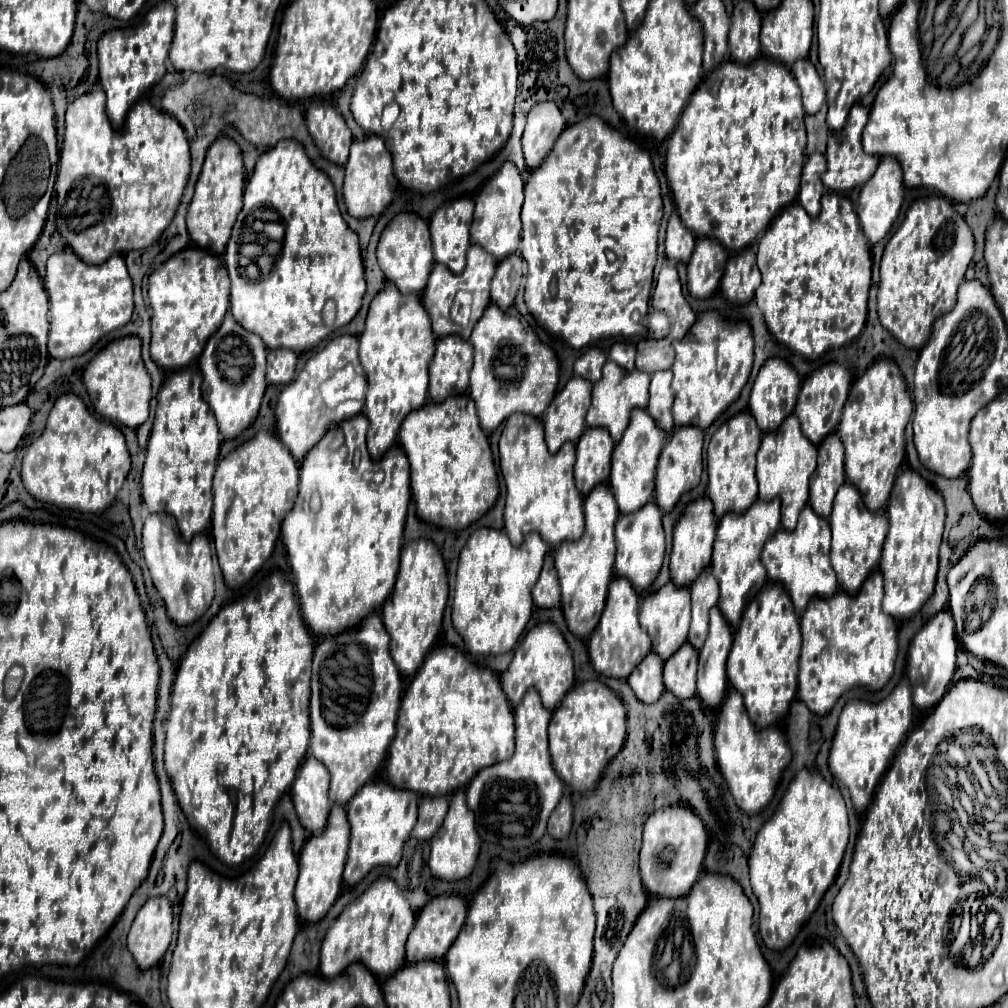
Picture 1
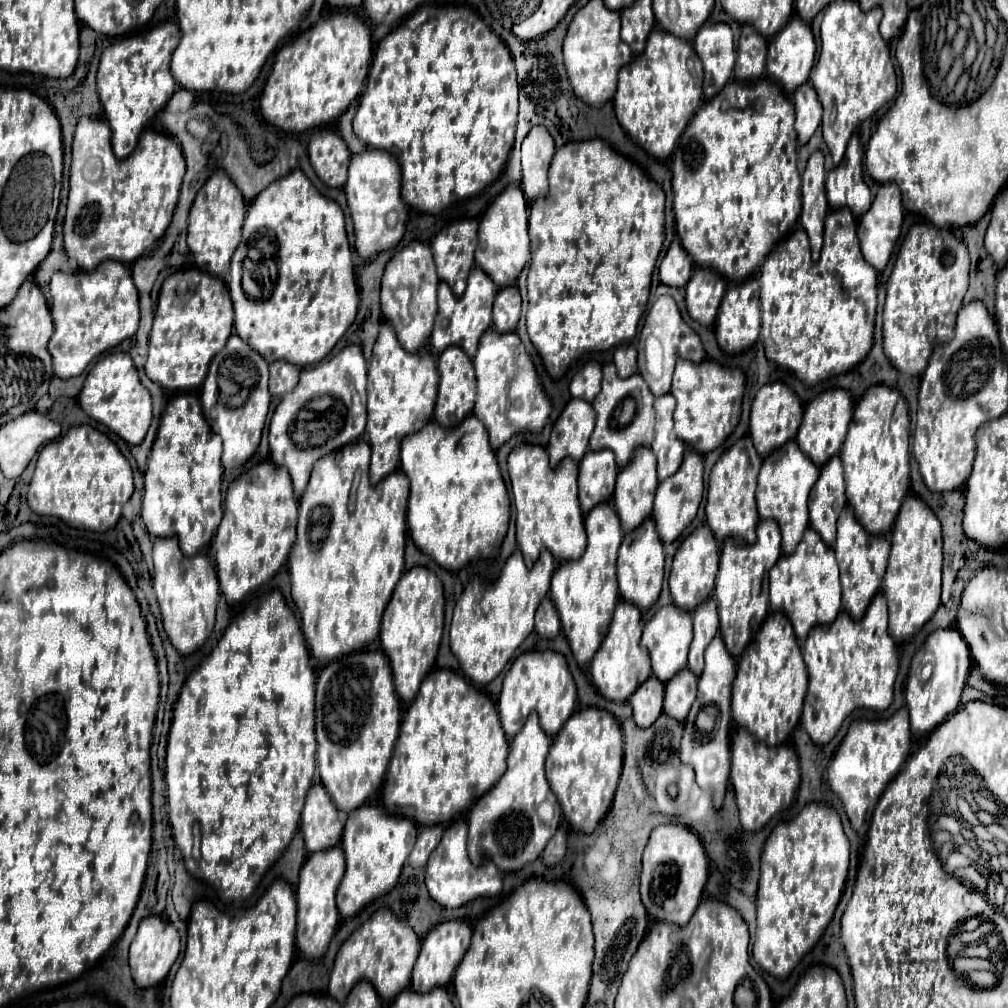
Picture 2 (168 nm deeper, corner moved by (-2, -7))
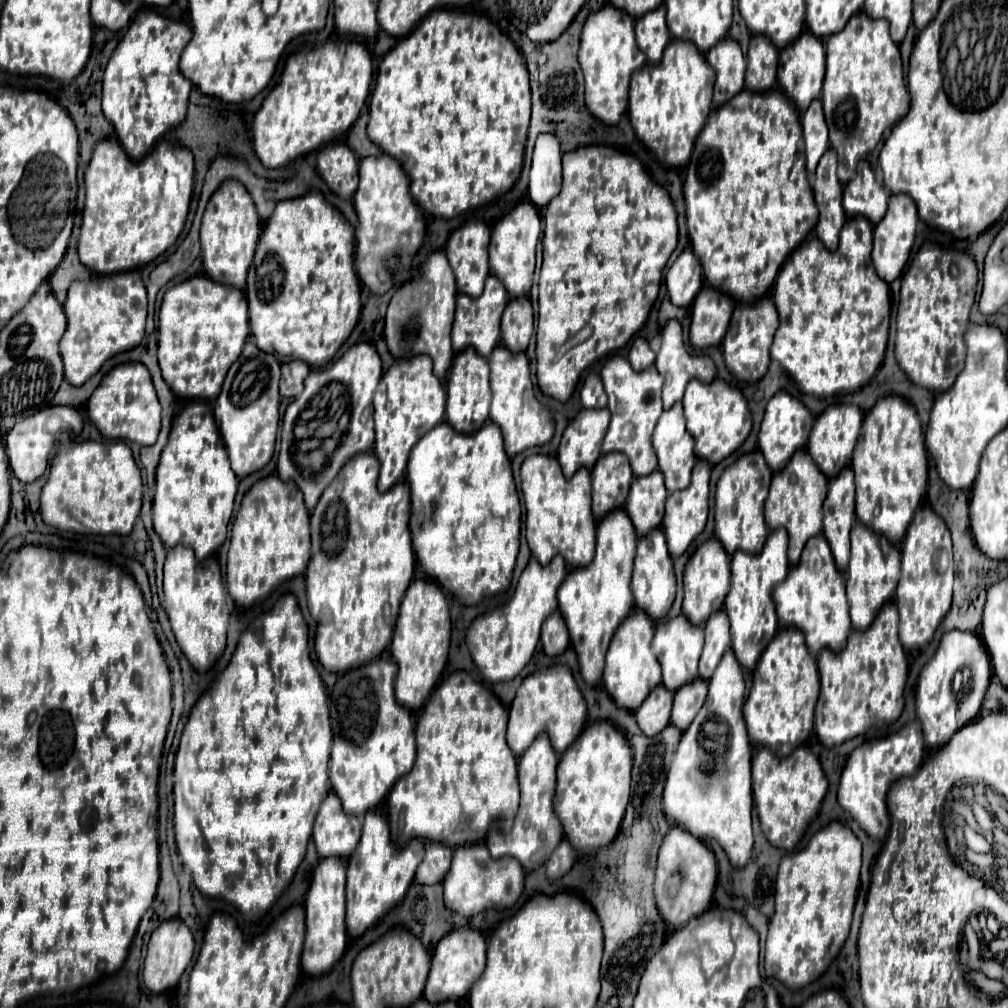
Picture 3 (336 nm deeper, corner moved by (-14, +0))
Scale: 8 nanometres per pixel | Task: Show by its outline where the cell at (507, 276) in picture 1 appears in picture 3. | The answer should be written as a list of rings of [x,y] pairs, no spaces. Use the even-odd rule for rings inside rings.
[[[528,296],[514,298],[508,302],[501,319],[502,346],[510,352],[518,354],[528,348],[530,336],[534,332],[534,318],[532,318],[532,304]]]

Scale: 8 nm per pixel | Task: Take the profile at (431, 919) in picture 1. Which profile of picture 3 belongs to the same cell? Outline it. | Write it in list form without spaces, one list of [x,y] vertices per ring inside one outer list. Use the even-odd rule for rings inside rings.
[[[470,928],[454,930],[450,934],[446,934],[434,948],[432,968],[430,968],[430,976],[426,982],[424,998],[430,1004],[442,1004],[446,1000],[462,1000],[470,992],[472,984],[482,976],[484,968],[486,968],[486,940],[484,940],[484,936]]]

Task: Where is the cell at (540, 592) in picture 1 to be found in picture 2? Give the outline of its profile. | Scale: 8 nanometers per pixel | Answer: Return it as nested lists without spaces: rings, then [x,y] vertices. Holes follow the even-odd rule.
[[[550,597],[542,599],[542,603],[538,605],[536,611],[536,631],[542,637],[556,637],[560,633],[560,619],[558,619],[558,611],[552,603]]]

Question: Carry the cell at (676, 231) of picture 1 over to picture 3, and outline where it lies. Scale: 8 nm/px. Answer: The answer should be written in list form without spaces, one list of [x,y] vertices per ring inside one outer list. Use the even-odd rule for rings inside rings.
[[[686,248],[666,272],[666,290],[674,306],[688,308],[702,288],[702,268],[694,252]]]

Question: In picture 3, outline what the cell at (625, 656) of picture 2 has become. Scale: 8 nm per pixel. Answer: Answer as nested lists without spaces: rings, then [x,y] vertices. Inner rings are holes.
[[[634,608],[612,636],[606,654],[606,670],[602,684],[606,692],[612,696],[612,700],[618,704],[618,708],[626,708],[630,712],[638,710],[638,704],[642,704],[642,700],[646,700],[646,696],[662,682],[660,664],[650,652],[652,636],[654,636],[654,622],[640,608]]]

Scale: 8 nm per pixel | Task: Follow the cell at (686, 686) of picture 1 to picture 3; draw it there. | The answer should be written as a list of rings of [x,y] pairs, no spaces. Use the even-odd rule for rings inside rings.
[[[696,678],[694,682],[682,686],[676,694],[674,694],[674,708],[672,708],[672,724],[678,730],[686,730],[694,716],[698,714],[698,710],[702,708],[704,700],[706,700],[706,692],[708,692],[708,684],[702,678]]]

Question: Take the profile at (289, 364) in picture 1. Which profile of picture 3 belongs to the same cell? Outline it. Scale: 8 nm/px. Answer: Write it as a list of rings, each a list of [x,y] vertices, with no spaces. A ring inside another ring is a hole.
[[[292,360],[282,364],[282,378],[280,378],[280,396],[294,398],[304,388],[304,378],[310,374],[310,366],[302,360]]]

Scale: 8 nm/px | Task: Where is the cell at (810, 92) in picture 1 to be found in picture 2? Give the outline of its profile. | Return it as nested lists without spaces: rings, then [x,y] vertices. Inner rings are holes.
[[[802,83],[802,87],[798,87],[798,91],[794,91],[792,101],[796,105],[798,141],[806,143],[822,121],[820,99],[818,99],[818,93],[814,91],[814,87],[810,83]]]

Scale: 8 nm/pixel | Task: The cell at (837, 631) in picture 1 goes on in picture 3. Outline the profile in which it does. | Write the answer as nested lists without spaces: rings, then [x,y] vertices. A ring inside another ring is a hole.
[[[886,604],[870,628],[852,630],[842,652],[822,650],[818,656],[820,698],[816,704],[814,730],[826,748],[852,740],[872,726],[886,726],[898,720],[904,708],[904,684],[909,663],[898,640],[898,610]]]

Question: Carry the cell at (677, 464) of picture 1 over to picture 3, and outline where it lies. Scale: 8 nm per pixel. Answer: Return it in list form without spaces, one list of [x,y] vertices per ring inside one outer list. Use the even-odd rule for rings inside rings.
[[[698,460],[694,470],[692,470],[690,486],[668,496],[662,530],[666,532],[666,542],[668,542],[672,558],[682,556],[688,550],[688,546],[696,540],[696,536],[706,526],[706,518],[708,518],[708,492],[710,492],[708,486],[710,486],[710,464],[706,460]]]

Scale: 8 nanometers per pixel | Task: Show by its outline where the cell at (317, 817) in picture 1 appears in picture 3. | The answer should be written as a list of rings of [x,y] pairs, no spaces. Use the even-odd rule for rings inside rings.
[[[330,792],[318,810],[312,834],[320,858],[338,856],[342,860],[348,860],[354,848],[358,846],[360,836],[362,836],[360,820],[356,816],[346,814],[342,810],[338,796]]]

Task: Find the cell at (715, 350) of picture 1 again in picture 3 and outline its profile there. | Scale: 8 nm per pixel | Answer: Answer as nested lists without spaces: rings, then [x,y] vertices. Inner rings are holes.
[[[716,378],[710,384],[692,380],[686,388],[682,406],[686,430],[694,438],[694,454],[700,460],[708,460],[712,466],[728,458],[732,452],[736,452],[752,430],[752,418],[748,412],[746,398],[738,388],[730,388],[724,380]]]

